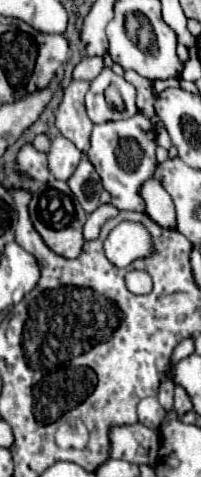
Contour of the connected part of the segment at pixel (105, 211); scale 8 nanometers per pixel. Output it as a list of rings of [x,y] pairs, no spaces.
[[[101,204],[95,212],[91,212],[89,218],[87,218],[87,222],[85,222],[85,240],[97,238],[101,226],[103,226],[109,218],[113,218],[117,212],[119,212],[119,210],[117,210],[115,206],[111,206],[111,204]]]

